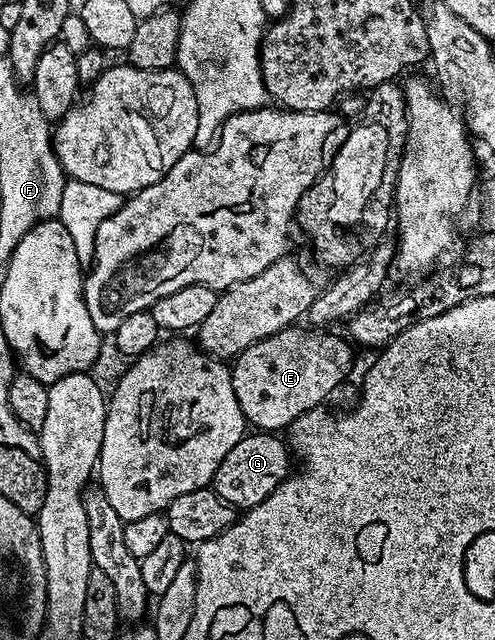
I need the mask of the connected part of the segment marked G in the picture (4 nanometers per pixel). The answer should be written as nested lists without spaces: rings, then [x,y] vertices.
[[[273,432],[246,433],[239,444],[235,444],[235,448],[223,456],[223,464],[219,464],[211,483],[213,491],[241,512],[263,504],[263,500],[267,500],[267,496],[271,496],[271,492],[275,492],[275,488],[279,488],[279,484],[291,473],[290,447],[277,438],[280,437]]]

